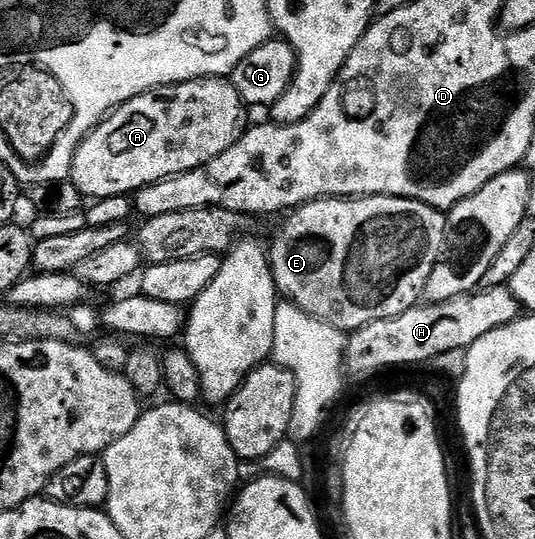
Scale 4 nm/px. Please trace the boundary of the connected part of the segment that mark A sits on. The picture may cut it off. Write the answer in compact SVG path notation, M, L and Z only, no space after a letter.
M203 76L143 92L141 96L130 98L130 102L120 105L116 111L109 112L103 122L81 142L72 163L72 184L78 186L85 198L95 202L111 196L135 194L154 182L194 170L218 158L218 154L226 154L234 142L244 137L250 124L247 111L249 109L231 79L223 76Z

